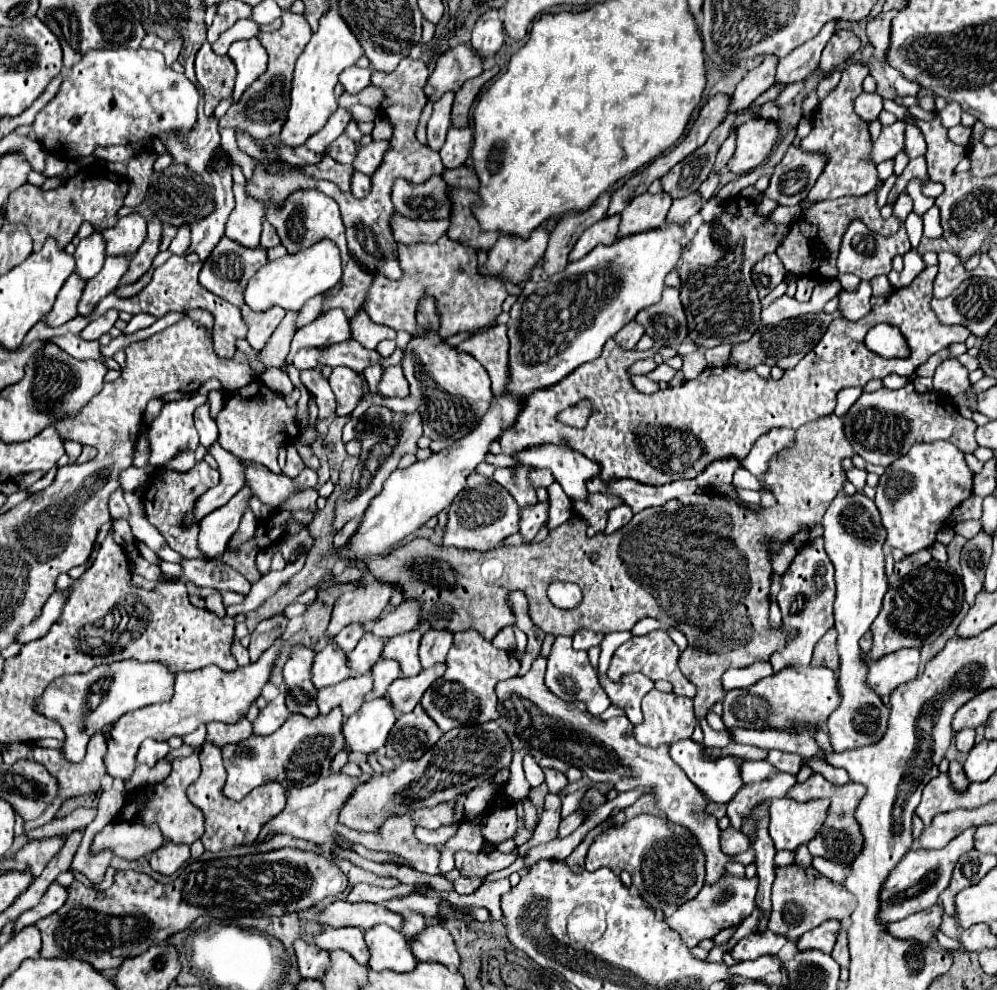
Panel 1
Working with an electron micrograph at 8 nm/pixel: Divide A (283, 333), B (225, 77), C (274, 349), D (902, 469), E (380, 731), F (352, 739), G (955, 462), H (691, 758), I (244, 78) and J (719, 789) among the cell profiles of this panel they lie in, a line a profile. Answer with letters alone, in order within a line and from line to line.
A C
B
D G
E F
H J
I

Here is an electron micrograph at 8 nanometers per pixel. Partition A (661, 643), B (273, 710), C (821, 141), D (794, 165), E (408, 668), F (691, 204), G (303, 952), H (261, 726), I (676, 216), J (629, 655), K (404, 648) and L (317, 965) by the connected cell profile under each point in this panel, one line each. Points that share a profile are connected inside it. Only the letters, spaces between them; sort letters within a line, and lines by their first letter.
A J
B H
C
D
E K
F I
G L

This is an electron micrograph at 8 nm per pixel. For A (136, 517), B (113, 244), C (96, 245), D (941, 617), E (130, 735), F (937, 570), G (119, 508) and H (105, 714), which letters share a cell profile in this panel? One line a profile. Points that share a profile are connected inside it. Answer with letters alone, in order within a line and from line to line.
A
B
C
D F
E
G
H

